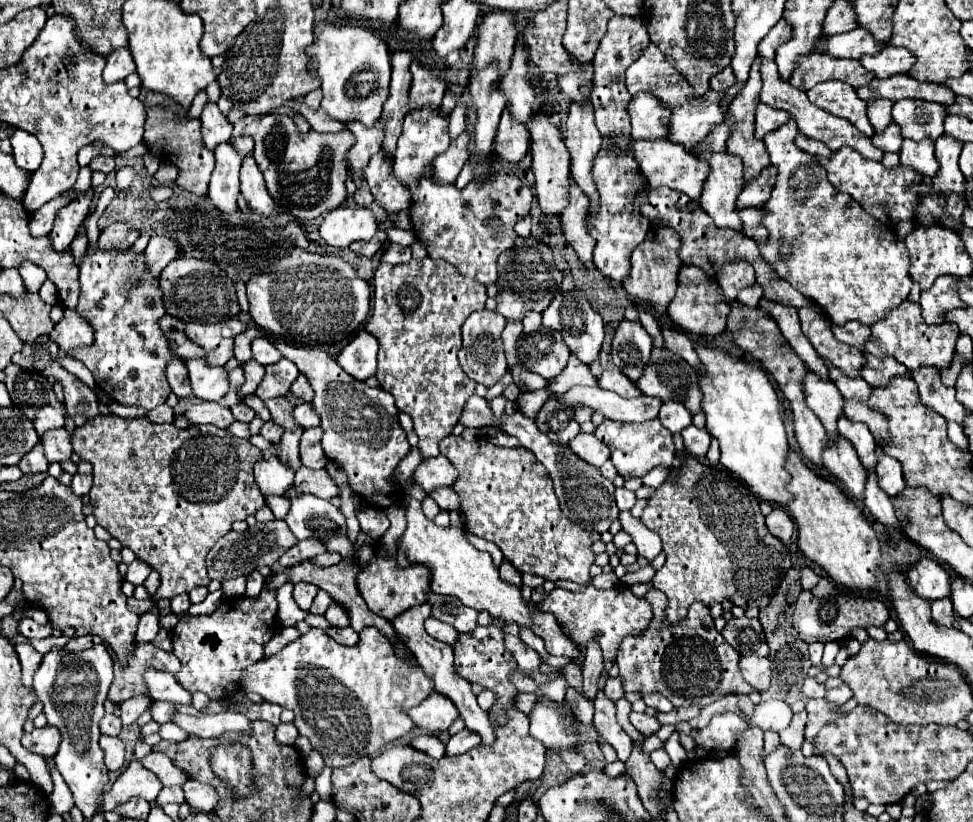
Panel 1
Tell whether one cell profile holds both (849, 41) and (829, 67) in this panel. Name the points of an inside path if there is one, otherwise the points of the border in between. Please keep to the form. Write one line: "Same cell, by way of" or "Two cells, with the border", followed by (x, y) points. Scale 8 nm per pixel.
Two cells, with the border (823, 37), (822, 49), (825, 55), (839, 59), (859, 59)

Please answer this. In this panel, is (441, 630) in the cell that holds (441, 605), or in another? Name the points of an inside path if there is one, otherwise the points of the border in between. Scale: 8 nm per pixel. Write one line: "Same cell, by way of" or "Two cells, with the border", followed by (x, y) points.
Two cells, with the border (431, 615), (434, 618), (441, 620), (442, 622), (447, 622), (449, 625), (454, 626), (454, 628), (456, 628), (456, 630), (459, 633)

